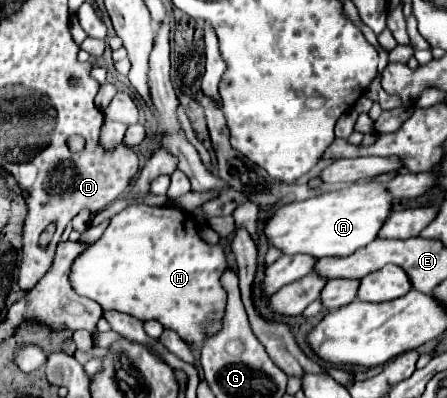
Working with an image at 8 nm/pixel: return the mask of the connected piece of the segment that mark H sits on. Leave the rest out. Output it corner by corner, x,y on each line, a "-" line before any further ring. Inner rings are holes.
134,205
112,217
104,235
74,259
70,283
78,295
96,301
102,309
118,309
142,321
158,319
200,347
204,333
216,333
220,327
226,305
220,275
226,267
222,245
204,243
190,213

